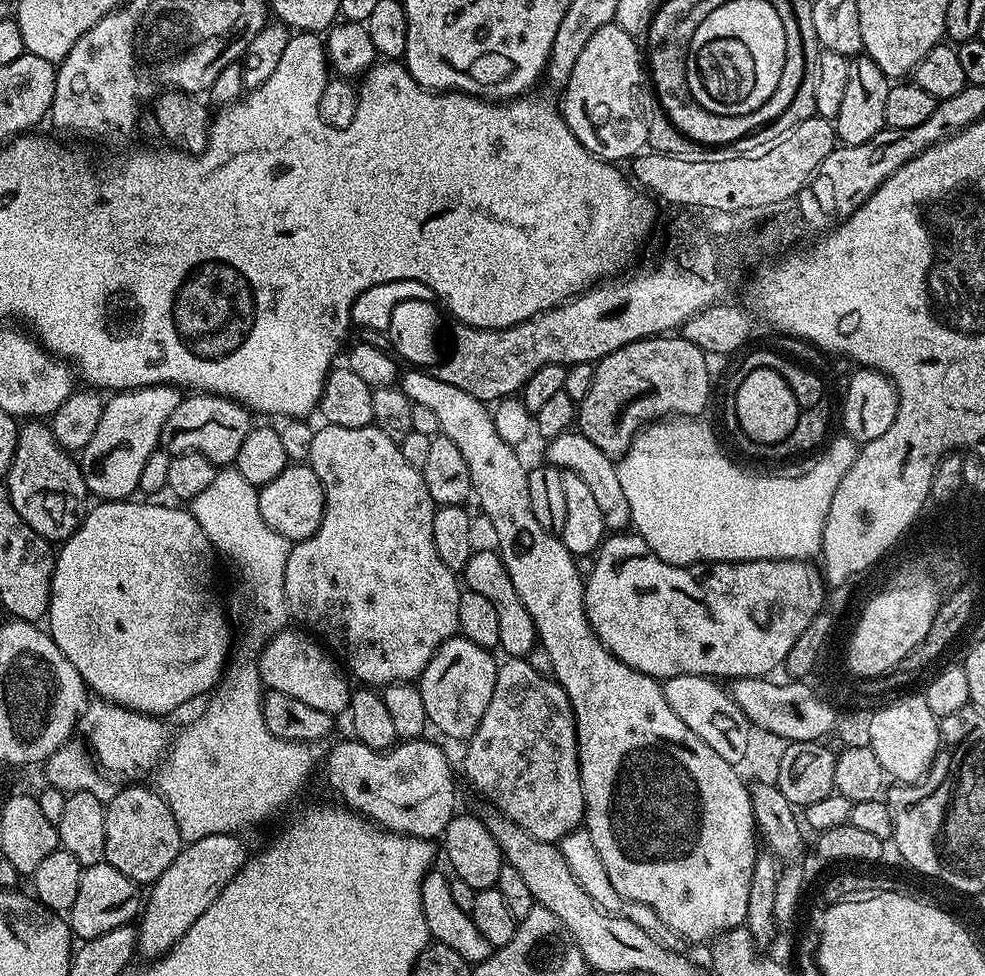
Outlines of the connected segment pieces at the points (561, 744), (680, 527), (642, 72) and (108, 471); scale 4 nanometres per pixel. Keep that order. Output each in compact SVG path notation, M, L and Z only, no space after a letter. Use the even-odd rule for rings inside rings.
M508 658L497 667L496 681L494 682L494 698L490 698L490 706L486 706L486 714L482 714L482 722L478 722L478 730L474 730L471 740L467 741L464 752L464 772L468 780L485 796L491 807L497 808L502 815L510 818L526 834L538 838L547 844L556 844L563 836L577 831L584 819L584 795L582 794L582 778L580 777L580 759L578 758L578 746L576 745L576 723L572 707L568 701L568 695L562 685L556 683L551 675L539 672L529 661L524 658Z
M673 416L655 421L641 428L636 433L636 439L628 447L628 452L625 456L619 457L616 464L618 482L622 482L622 490L626 493L626 502L630 505L631 527L636 535L642 537L646 544L650 546L650 550L654 555L662 558L662 562L667 564L691 566L694 564L742 562L743 560L803 560L808 562L813 558L819 557L821 555L820 543L822 542L822 534L826 526L826 514L830 514L830 501L834 498L834 490L838 490L838 482L842 482L842 478L846 478L846 470L850 470L850 466L854 466L858 451L856 441L843 434L833 435L827 447L819 453L819 456L821 455L820 461L805 476L755 476L752 472L743 472L720 449L720 444L716 441L715 430L710 425L703 424L702 421L703 419L691 416Z
M614 22L602 26L602 30L586 42L582 54L578 54L578 62L574 62L574 70L562 92L564 121L584 149L605 162L631 161L645 151L648 143L648 119L654 107L654 96L646 87L646 64L643 59L640 61L640 48L636 44L639 44L637 37L626 34L626 30Z
M171 384L129 388L117 391L107 397L102 410L102 418L98 420L98 430L94 430L90 442L86 442L86 446L78 454L82 478L86 482L89 493L97 501L128 500L131 497L131 492L135 493L139 489L142 470L150 459L150 454L160 448L162 426L166 426L166 418L170 418L170 414L174 414L174 406L178 406L181 399L181 389Z

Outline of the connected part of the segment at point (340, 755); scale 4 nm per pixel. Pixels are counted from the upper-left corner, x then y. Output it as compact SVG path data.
M355 738L347 739L329 750L328 761L322 764L329 786L340 795L339 803L390 832L423 840L443 837L446 826L457 811L456 780L452 777L452 764L447 754L438 745L431 744L428 738L397 742L387 750L371 748Z

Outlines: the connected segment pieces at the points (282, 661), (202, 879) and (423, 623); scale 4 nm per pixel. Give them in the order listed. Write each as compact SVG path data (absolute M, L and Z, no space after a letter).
M290 629L279 630L267 644L261 647L260 658L256 661L261 683L269 691L301 699L306 705L313 706L324 713L330 713L333 716L345 713L351 700L352 686L349 686L346 680L347 675L339 661L313 637L302 636L298 632L299 629Z
M212 832L209 836L198 837L193 844L185 843L181 847L178 858L174 858L174 862L170 862L170 866L166 866L166 870L162 870L159 878L147 889L146 899L138 916L136 931L139 955L159 958L168 953L186 934L186 930L190 930L190 926L194 926L194 922L201 914L218 899L222 890L226 890L228 883L240 873L249 859L250 851L248 852L247 846L244 845L243 838L231 836L228 832Z
M324 424L317 427L314 443L310 445L307 463L312 465L314 474L318 474L318 482L322 482L324 517L314 535L305 540L297 540L292 544L290 558L286 558L284 593L288 603L288 615L293 621L297 620L297 625L305 624L309 628L307 631L319 637L343 661L347 671L352 676L356 675L365 685L383 686L415 681L426 670L426 662L430 662L430 658L436 653L438 646L442 646L442 642L446 642L451 636L457 635L458 598L462 591L462 584L457 573L448 568L446 562L442 562L442 558L438 558L438 550L434 546L434 514L438 506L430 498L430 490L426 490L424 473L421 469L410 466L410 462L406 462L406 458L402 458L399 443L391 441L382 430L375 426L347 428L346 426Z

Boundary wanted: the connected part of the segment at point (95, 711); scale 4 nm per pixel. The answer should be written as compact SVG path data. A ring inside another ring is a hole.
M99 698L93 699L93 701L93 704L91 701L85 707L78 728L81 733L84 731L85 738L83 737L83 739L97 765L113 777L115 777L114 775L144 776L147 772L149 775L170 747L170 732L168 736L168 728L164 725L165 721L154 716L146 716L143 712L132 712L129 708L119 708L117 704L109 704Z

